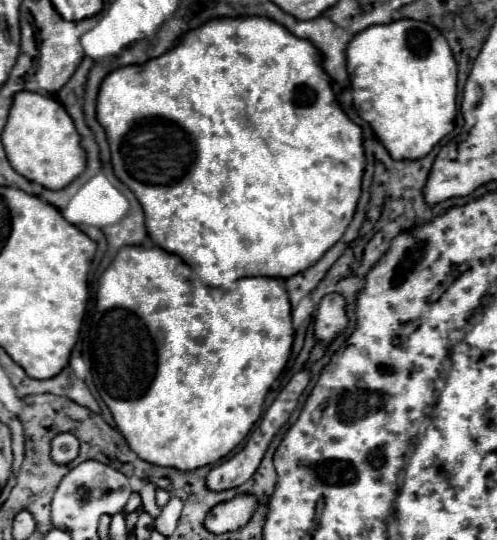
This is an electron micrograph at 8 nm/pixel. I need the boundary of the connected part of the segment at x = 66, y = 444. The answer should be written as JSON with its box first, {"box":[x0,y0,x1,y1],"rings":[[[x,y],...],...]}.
{"box":[51,433,79,465],"rings":[[[59,433],[51,441],[51,459],[57,465],[67,465],[79,455],[79,441],[71,433]]]}

